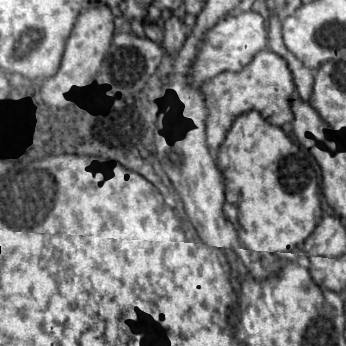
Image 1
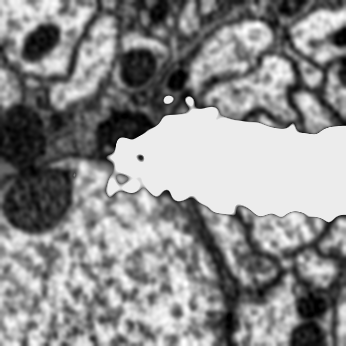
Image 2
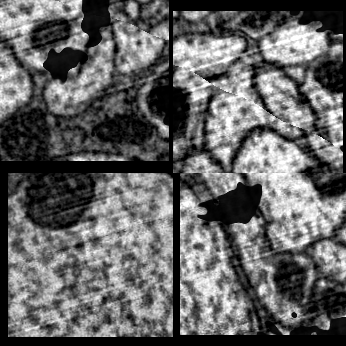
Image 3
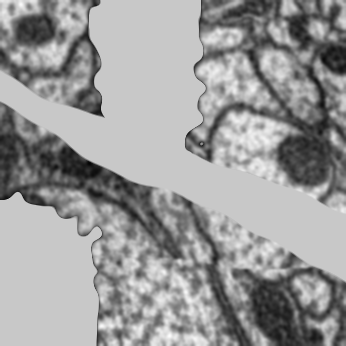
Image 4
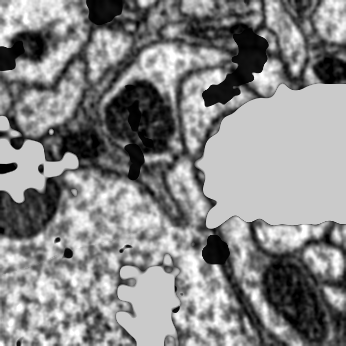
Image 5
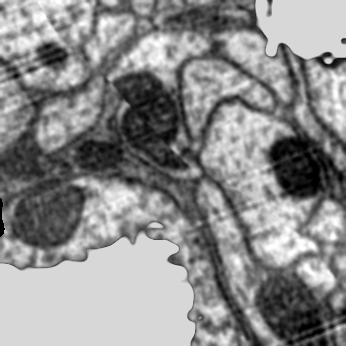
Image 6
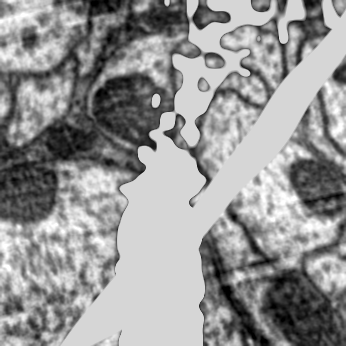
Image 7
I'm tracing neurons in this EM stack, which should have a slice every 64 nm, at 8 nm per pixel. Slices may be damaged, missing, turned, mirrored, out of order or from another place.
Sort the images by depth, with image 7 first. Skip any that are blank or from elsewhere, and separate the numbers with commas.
7, 6, 5, 4, 3, 2, 1

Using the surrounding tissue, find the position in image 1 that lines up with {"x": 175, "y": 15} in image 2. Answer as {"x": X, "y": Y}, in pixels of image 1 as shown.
{"x": 163, "y": 14}

